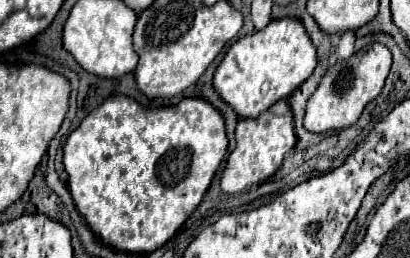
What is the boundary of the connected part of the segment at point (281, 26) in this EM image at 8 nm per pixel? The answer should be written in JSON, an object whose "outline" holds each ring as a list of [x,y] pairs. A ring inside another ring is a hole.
{"outline":[[[295,18],[271,20],[269,26],[251,36],[239,38],[213,76],[215,92],[237,112],[239,118],[255,118],[273,106],[277,100],[285,100],[301,86],[315,70],[317,56],[305,26]]]}

